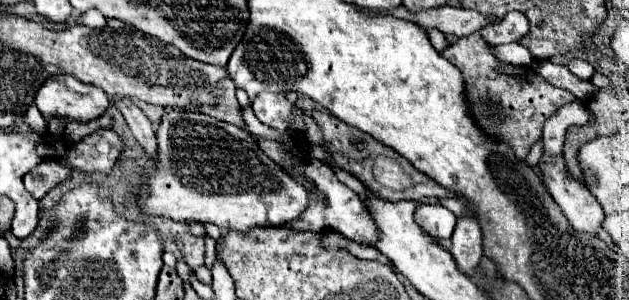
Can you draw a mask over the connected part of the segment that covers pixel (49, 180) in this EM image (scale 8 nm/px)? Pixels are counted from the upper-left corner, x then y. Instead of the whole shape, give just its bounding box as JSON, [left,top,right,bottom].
[24,160,70,198]

